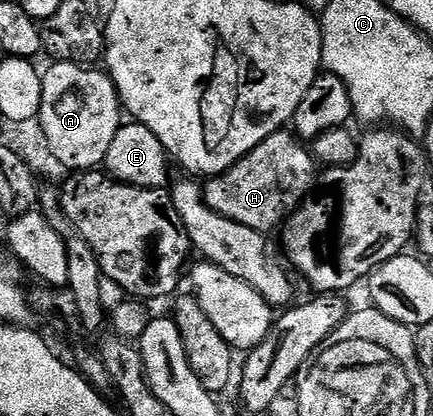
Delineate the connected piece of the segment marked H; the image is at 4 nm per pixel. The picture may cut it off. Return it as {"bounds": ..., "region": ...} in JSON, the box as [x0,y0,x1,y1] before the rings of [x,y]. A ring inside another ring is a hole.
{"bounds":[201,130,316,233],"region":[[[290,130],[274,131],[269,137],[265,137],[265,141],[261,141],[261,145],[257,145],[235,162],[228,171],[210,176],[201,187],[203,200],[209,205],[209,209],[221,213],[221,217],[229,221],[249,225],[249,229],[254,231],[271,233],[289,215],[283,179],[293,178],[295,171],[314,172],[316,167],[316,160],[310,150]]]}

